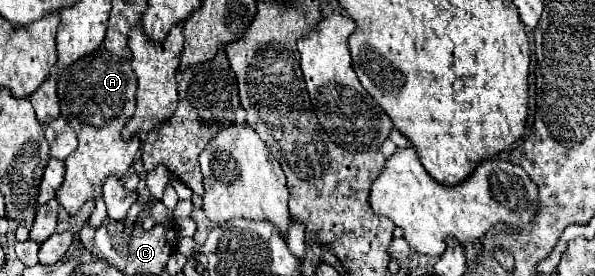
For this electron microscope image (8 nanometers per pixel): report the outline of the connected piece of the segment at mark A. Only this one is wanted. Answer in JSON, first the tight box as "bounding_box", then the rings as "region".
{"bounding_box":[57,46,141,214],"region":[[[103,46],[99,52],[91,52],[91,56],[83,56],[83,60],[59,70],[57,94],[61,116],[71,124],[79,138],[77,150],[65,160],[65,182],[57,190],[57,200],[69,214],[75,214],[89,198],[99,198],[107,176],[115,174],[123,178],[131,168],[141,142],[137,136],[129,142],[123,140],[121,130],[135,112],[135,90],[137,76],[129,60],[107,52]]]}

